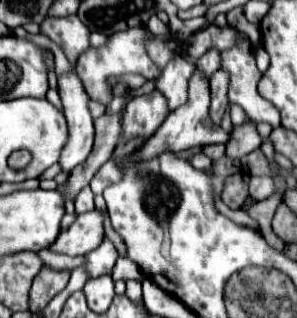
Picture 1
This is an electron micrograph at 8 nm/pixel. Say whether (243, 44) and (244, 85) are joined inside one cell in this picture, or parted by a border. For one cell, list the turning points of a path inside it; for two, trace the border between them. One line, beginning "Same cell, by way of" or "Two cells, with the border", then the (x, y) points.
Same cell, by way of (242, 65)

